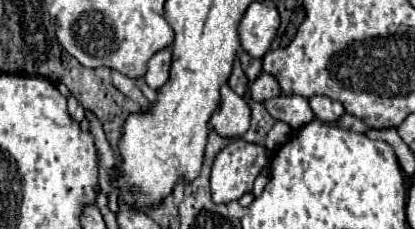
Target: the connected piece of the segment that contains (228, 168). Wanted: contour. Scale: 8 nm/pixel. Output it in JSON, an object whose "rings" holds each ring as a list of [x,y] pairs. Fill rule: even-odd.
{"rings":[[[233,139],[223,147],[211,169],[211,197],[215,203],[229,203],[253,189],[253,181],[267,165],[269,151],[261,145]]]}

